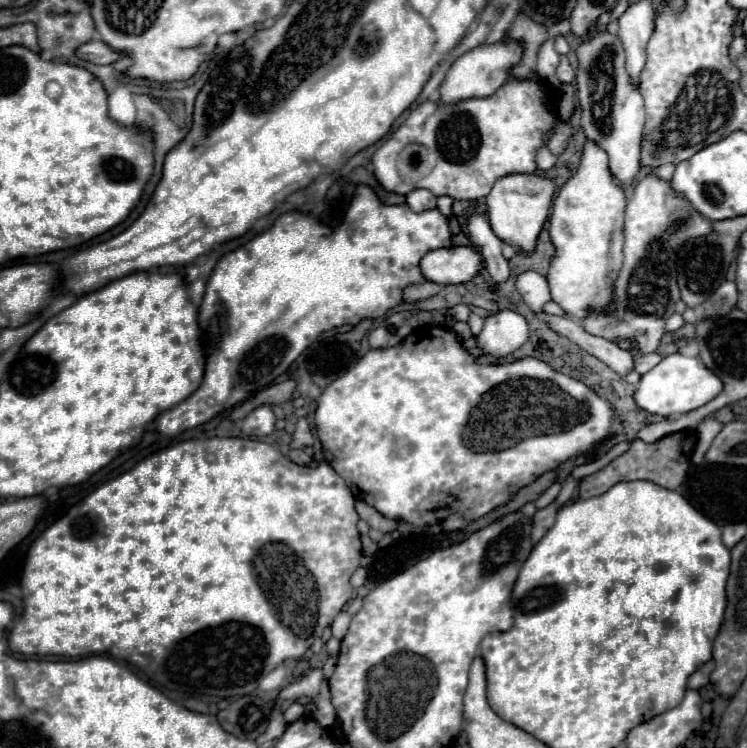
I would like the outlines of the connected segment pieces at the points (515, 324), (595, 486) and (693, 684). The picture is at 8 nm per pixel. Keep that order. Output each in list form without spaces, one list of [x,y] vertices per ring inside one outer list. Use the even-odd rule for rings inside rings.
[[[500,310],[486,318],[484,330],[478,336],[478,348],[496,358],[510,356],[528,340],[528,324],[516,310]]]
[[[684,430],[684,432],[676,432],[676,434],[670,434],[670,436],[664,436],[662,440],[654,442],[654,444],[646,444],[642,440],[634,440],[630,444],[628,452],[624,452],[622,456],[612,460],[600,472],[580,480],[580,498],[600,496],[600,494],[608,492],[614,484],[630,482],[630,480],[648,480],[648,482],[654,482],[654,484],[664,486],[668,490],[676,490],[682,484],[684,476],[686,476],[688,460],[690,460],[690,454],[692,454],[694,446],[696,446],[696,434],[692,430]],[[680,460],[682,460],[682,476],[680,476]]]
[[[710,660],[710,662],[706,662],[702,668],[698,668],[690,678],[688,678],[688,688],[702,688],[704,684],[708,684],[708,680],[710,680],[710,672],[714,670],[714,662]]]

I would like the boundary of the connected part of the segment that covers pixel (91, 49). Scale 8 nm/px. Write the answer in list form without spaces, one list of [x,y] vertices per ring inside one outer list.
[[[90,40],[90,42],[82,44],[82,46],[76,50],[76,56],[78,56],[80,60],[92,62],[92,64],[112,64],[112,62],[120,60],[124,54],[114,52],[114,50],[108,48],[102,40]]]

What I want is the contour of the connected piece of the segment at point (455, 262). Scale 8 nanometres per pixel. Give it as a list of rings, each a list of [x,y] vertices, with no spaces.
[[[452,246],[428,252],[422,262],[422,274],[438,284],[462,284],[478,276],[484,266],[484,256],[474,246]]]

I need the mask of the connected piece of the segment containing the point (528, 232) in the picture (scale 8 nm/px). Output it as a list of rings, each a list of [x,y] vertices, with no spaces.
[[[510,174],[500,178],[494,184],[492,192],[486,196],[488,218],[494,234],[502,242],[518,248],[522,254],[532,254],[532,250],[536,250],[542,226],[550,214],[554,190],[556,190],[554,180],[536,174]]]

